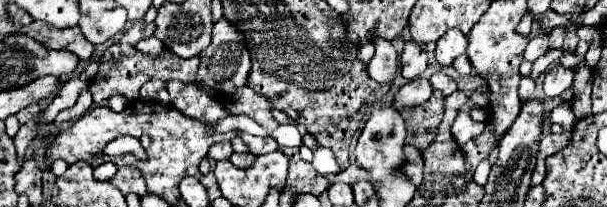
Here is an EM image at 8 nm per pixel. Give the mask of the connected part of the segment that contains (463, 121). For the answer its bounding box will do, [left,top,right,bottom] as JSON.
[453,113,485,145]

